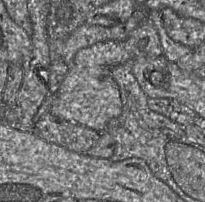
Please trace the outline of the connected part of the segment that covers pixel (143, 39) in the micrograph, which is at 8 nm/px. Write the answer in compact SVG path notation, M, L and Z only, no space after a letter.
M151 23L142 24L124 41L99 42L79 50L68 65L68 72L59 89L53 94L50 113L99 133L105 131L108 122L122 112L120 91L112 76L112 68L125 62L133 63L138 57L160 55L159 33Z

